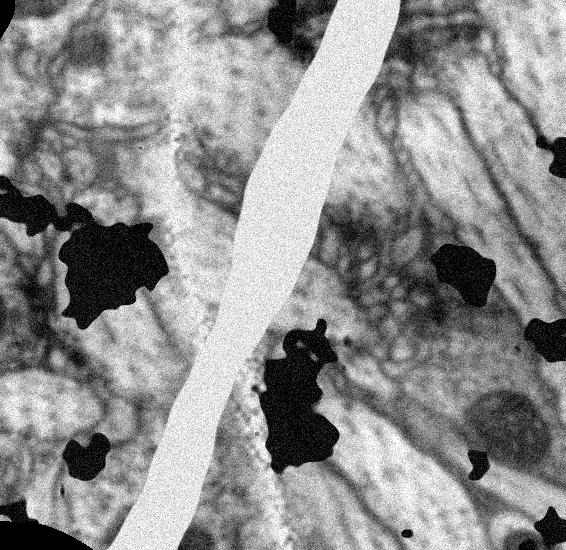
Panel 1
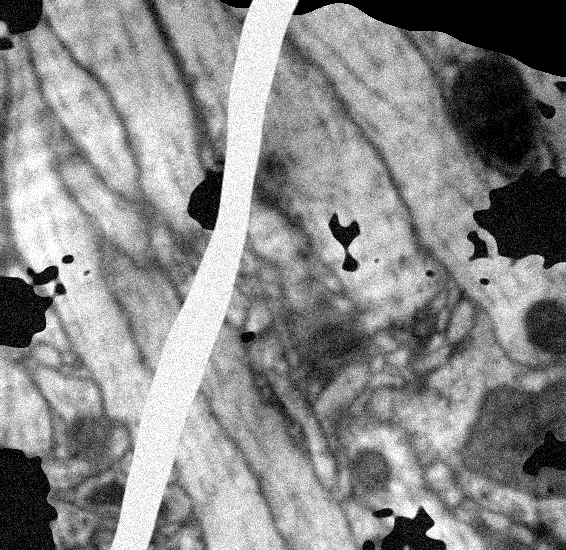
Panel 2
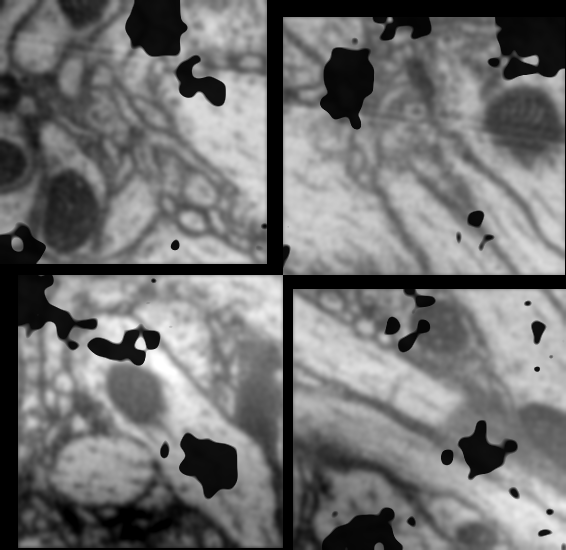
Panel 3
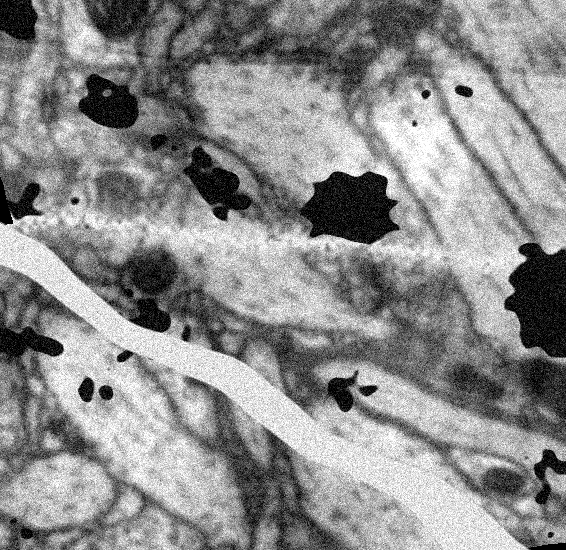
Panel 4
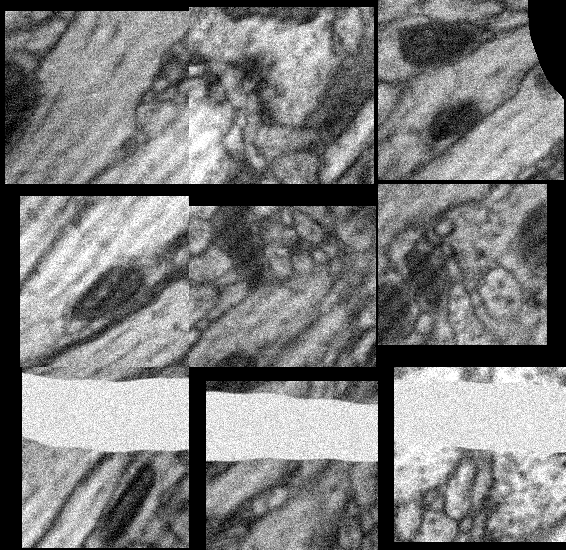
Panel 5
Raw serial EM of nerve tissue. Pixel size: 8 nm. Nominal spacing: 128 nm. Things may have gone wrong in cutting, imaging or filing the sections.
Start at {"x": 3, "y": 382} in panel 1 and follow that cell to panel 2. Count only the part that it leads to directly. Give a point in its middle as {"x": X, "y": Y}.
{"x": 9, "y": 406}

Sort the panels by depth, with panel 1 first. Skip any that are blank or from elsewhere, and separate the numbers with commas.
1, 4, 3, 5, 2

